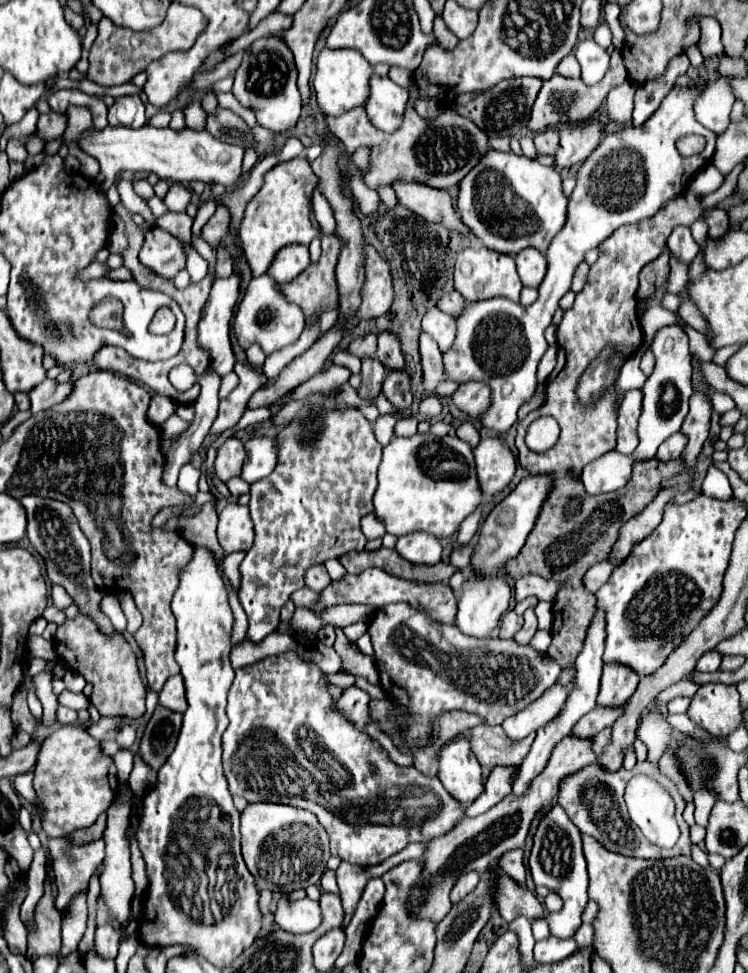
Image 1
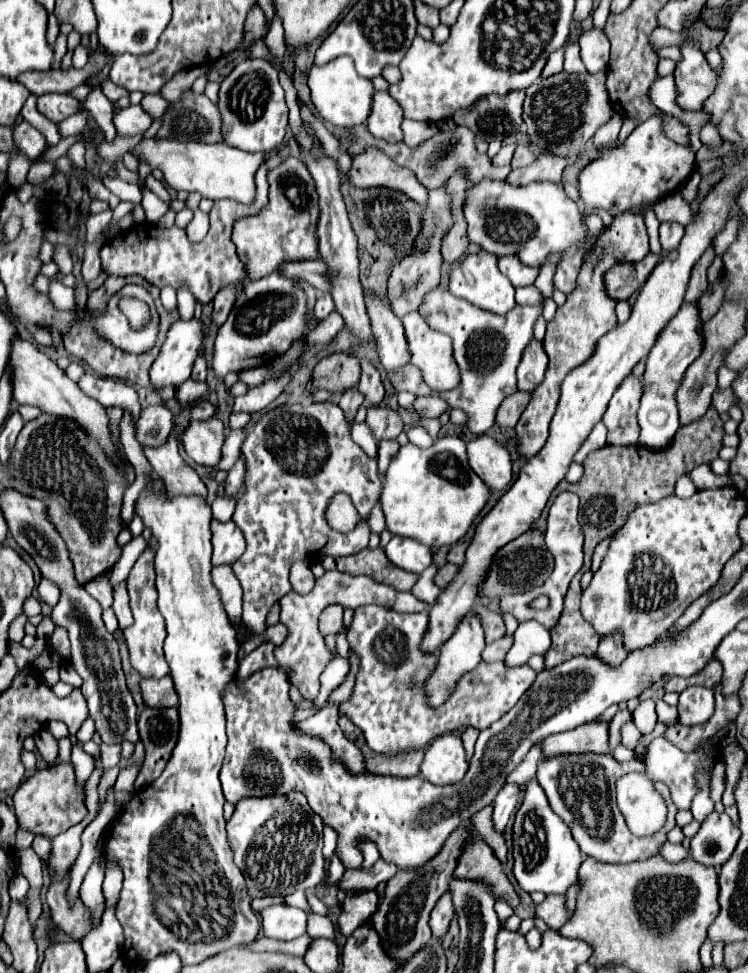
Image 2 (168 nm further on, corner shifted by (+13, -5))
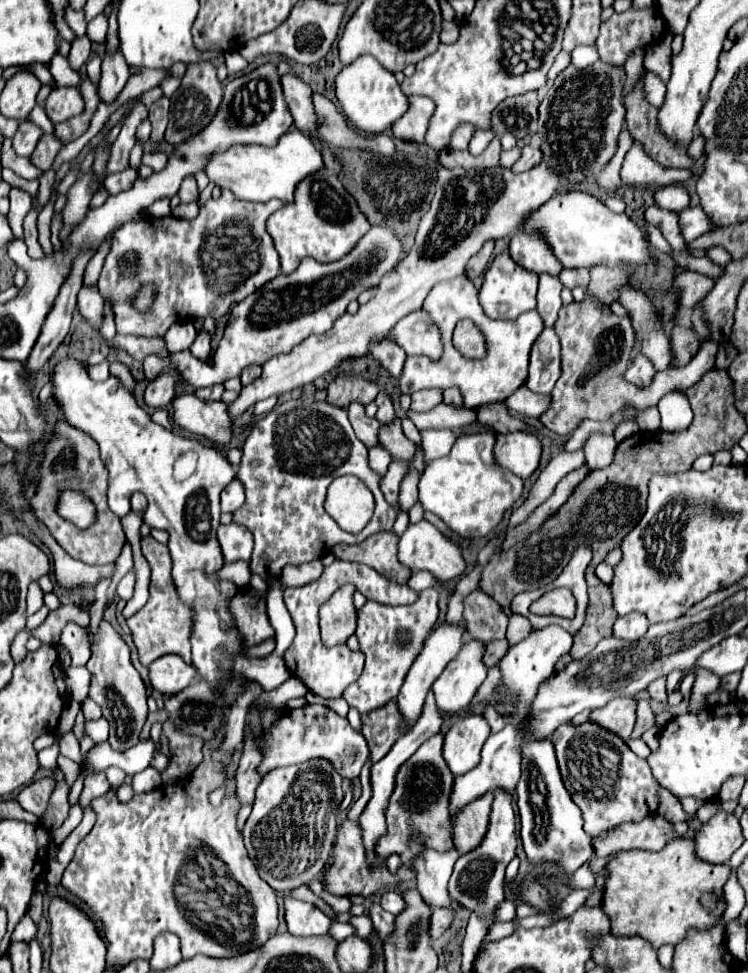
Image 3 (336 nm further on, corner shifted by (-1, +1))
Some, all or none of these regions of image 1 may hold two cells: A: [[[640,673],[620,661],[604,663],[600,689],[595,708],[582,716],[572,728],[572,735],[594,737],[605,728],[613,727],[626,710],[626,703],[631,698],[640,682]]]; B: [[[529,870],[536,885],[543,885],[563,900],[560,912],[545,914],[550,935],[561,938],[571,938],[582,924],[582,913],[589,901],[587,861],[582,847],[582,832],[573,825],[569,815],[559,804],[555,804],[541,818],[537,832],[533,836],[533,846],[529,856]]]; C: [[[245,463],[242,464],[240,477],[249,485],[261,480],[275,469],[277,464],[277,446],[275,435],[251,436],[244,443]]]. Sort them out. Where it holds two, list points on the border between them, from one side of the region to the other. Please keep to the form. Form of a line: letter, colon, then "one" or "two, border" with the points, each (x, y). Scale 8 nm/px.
A: two, border (625, 704), (615, 706), (597, 705)
B: one
C: one

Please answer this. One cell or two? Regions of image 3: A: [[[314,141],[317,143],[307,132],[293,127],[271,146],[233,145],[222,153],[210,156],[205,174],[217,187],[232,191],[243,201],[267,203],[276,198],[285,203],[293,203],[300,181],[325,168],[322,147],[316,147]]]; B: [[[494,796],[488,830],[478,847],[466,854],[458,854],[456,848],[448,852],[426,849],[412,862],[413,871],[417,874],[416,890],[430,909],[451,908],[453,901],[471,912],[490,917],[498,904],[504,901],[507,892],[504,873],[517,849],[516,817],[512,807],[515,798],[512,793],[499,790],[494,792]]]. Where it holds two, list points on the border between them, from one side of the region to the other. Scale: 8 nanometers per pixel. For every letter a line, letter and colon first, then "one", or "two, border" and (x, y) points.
A: one
B: two, border (459, 854), (448, 880), (448, 894), (452, 900)

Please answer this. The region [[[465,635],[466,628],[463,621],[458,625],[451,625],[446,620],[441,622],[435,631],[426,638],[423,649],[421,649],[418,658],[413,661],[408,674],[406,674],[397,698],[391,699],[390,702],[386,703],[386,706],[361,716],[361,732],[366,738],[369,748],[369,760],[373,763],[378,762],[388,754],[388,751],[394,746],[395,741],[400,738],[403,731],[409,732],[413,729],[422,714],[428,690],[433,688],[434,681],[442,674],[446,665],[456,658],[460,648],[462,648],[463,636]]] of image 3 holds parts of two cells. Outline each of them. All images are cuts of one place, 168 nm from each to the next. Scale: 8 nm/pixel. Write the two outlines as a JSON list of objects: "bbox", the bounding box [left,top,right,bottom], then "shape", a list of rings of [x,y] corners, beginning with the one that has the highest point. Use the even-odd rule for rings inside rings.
[{"bbox":[397,620,466,732],"shape":[[[444,620],[435,631],[426,638],[423,649],[421,649],[421,652],[418,654],[418,658],[413,661],[413,664],[408,670],[408,674],[406,674],[402,688],[397,695],[397,706],[402,716],[404,732],[411,731],[415,723],[417,723],[422,714],[428,690],[433,688],[434,681],[442,674],[446,665],[456,658],[460,648],[462,648],[463,636],[465,635],[466,628],[463,621],[458,625],[451,625]]]},{"bbox":[361,698,404,763],"shape":[[[397,698],[391,699],[386,706],[361,716],[361,732],[369,748],[369,760],[376,763],[385,757],[403,731],[404,724]]]}]

